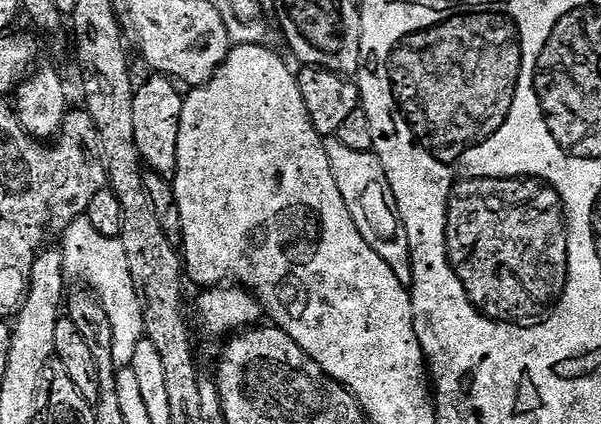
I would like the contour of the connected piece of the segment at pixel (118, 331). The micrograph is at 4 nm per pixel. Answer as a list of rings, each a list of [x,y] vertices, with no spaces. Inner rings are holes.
[[[85,217],[72,221],[61,232],[60,250],[64,257],[64,269],[67,280],[76,282],[83,288],[94,292],[104,305],[104,313],[108,313],[108,321],[112,321],[112,357],[115,368],[129,367],[136,345],[144,338],[144,317],[140,309],[140,301],[136,289],[132,285],[132,273],[128,273],[128,253],[124,253],[121,239],[104,237],[99,233],[92,221]]]

